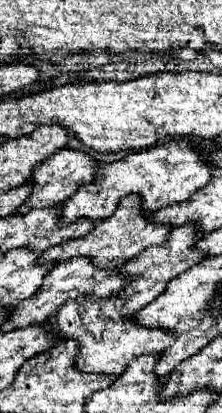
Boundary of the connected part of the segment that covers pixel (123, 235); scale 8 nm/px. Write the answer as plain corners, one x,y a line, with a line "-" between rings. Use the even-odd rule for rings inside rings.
126,195
126,199
120,199
116,213
112,217
96,223
92,233
88,233
82,239
70,239
70,243
60,243
58,247
50,247
50,249
42,251
40,263
66,261
66,259
72,259
78,255
86,255
98,267
114,269
114,267
122,267
124,263
128,263
130,259
140,255
144,249
166,243
166,239
170,237
170,231
174,227
158,227
158,223
150,223
150,215
146,215
146,211
142,211
140,201
142,199
138,199
138,195

